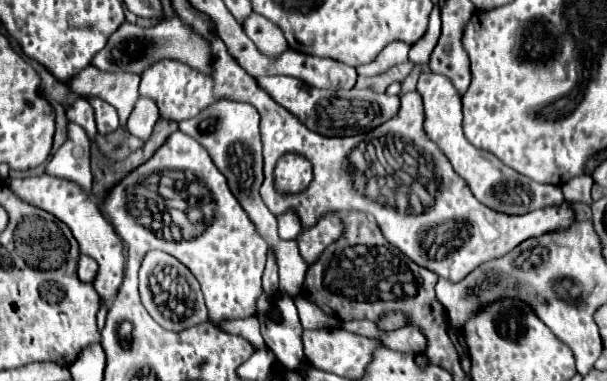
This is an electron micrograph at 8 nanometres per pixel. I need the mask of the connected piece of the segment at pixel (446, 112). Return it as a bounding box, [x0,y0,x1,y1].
[416,72,564,214]

